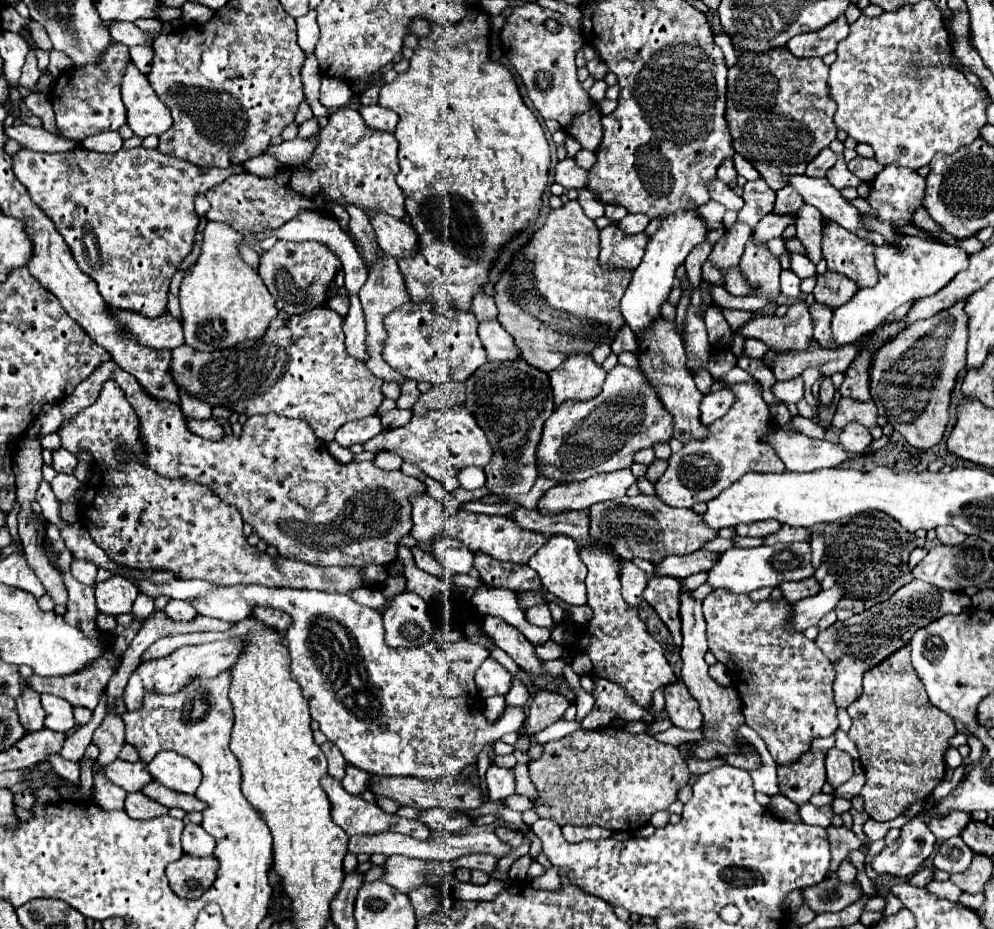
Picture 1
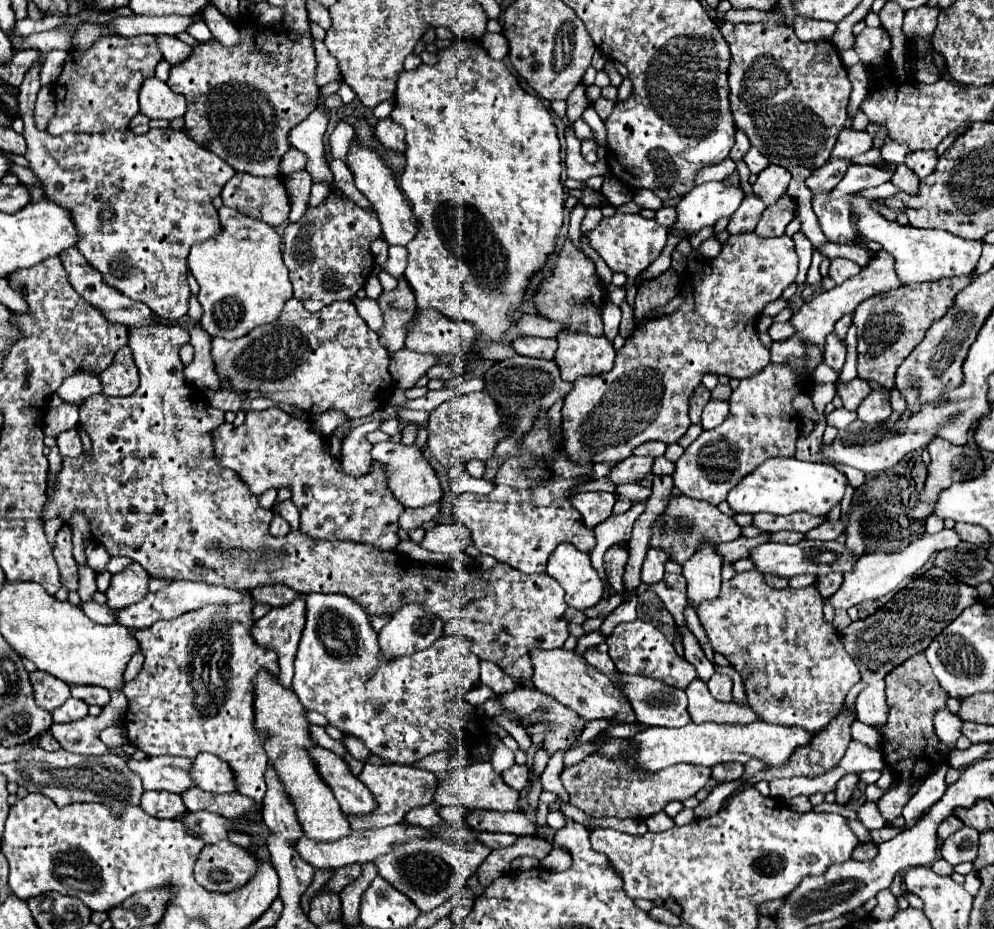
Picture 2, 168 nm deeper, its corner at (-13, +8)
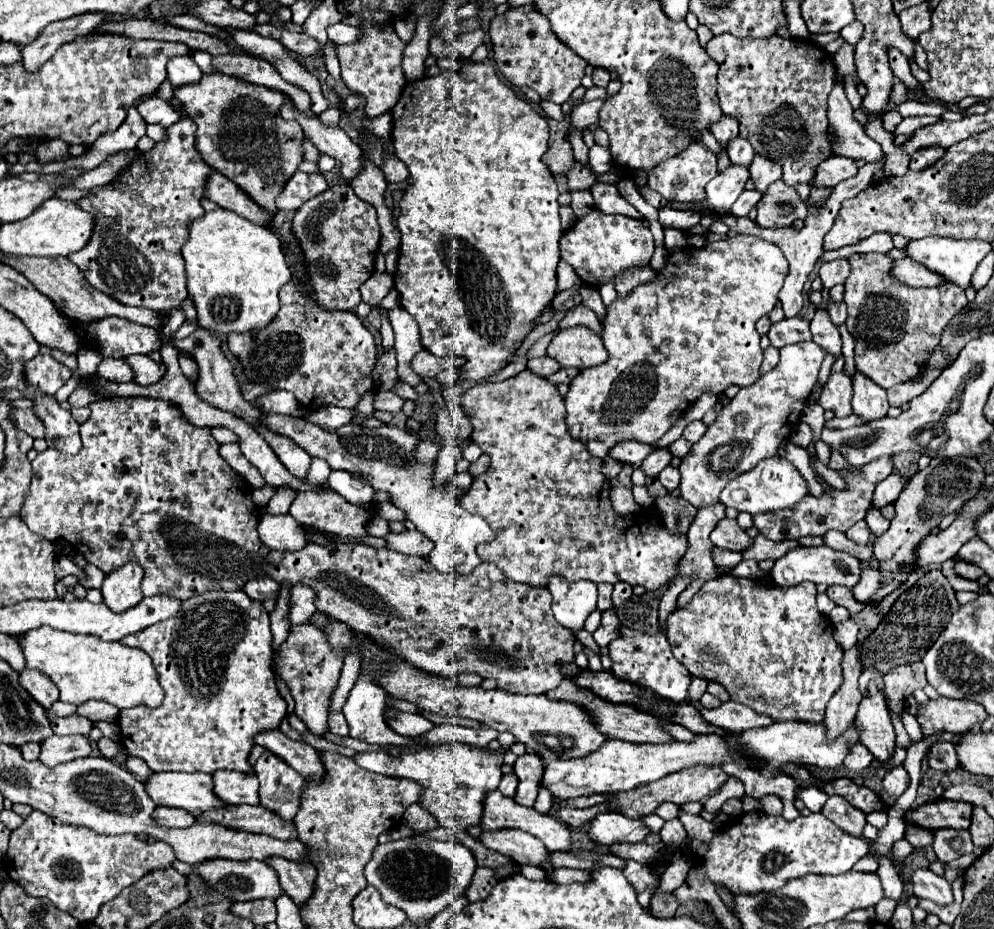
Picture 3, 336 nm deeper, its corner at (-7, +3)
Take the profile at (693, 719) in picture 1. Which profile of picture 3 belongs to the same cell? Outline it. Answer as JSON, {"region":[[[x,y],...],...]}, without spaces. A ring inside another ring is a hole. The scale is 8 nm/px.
{"region":[[[724,702],[720,708],[714,710],[706,710],[702,708],[702,704],[694,704],[696,708],[700,708],[700,714],[704,716],[704,720],[708,720],[710,724],[718,724],[720,728],[728,730],[728,732],[746,732],[752,728],[766,728],[770,724],[774,724],[774,720],[770,716],[758,714],[752,708],[748,708],[746,704],[738,704],[738,702]]]}

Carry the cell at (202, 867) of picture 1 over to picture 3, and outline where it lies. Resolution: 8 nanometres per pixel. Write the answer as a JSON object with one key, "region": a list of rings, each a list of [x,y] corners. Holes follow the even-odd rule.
{"region":[[[206,860],[204,864],[198,864],[198,866],[190,866],[190,864],[184,864],[184,862],[172,862],[172,868],[178,870],[180,874],[186,874],[186,872],[198,872],[200,876],[204,876],[204,880],[216,888],[218,892],[230,896],[232,900],[240,900],[240,902],[246,902],[246,900],[256,900],[256,898],[278,898],[284,894],[284,890],[280,888],[278,884],[278,876],[276,876],[276,870],[272,870],[266,862],[260,862],[260,860]]]}

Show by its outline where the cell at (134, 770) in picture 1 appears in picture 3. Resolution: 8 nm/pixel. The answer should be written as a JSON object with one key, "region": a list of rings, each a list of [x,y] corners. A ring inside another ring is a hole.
{"region":[[[158,772],[148,778],[146,790],[158,806],[176,806],[190,814],[226,806],[214,794],[212,776],[202,772]]]}

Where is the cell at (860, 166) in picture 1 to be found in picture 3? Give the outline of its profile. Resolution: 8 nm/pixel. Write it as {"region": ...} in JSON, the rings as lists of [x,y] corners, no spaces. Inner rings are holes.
{"region":[[[834,156],[834,158],[824,160],[818,166],[816,176],[814,176],[814,182],[816,184],[824,184],[828,188],[834,188],[838,182],[856,176],[856,172],[858,172],[858,166],[856,166],[856,162],[852,158]]]}

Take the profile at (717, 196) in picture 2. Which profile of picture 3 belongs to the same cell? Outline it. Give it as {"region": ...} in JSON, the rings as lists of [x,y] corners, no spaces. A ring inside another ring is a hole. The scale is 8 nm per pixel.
{"region":[[[730,164],[726,170],[720,170],[716,178],[712,178],[710,184],[706,186],[706,194],[708,194],[706,202],[726,210],[732,208],[736,198],[744,192],[748,178],[750,178],[750,172],[746,166]]]}

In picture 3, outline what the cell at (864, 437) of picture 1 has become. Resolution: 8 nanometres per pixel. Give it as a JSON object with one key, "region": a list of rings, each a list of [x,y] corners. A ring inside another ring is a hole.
{"region":[[[854,372],[852,376],[852,386],[854,386],[854,398],[852,398],[852,408],[854,414],[866,418],[866,420],[878,420],[884,418],[890,404],[886,400],[886,390],[868,380],[862,372]]]}

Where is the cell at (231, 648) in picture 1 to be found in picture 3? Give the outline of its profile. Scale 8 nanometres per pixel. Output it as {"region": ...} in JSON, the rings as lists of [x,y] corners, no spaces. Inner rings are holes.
{"region":[[[298,582],[292,586],[292,598],[290,598],[290,622],[292,622],[292,626],[306,624],[308,616],[312,616],[316,612],[314,598],[316,598],[316,592],[308,584]]]}

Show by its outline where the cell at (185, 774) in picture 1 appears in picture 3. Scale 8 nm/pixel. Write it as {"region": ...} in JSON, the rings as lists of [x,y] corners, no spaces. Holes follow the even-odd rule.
{"region":[[[220,770],[212,774],[214,792],[226,804],[260,804],[258,798],[258,778],[244,772]]]}

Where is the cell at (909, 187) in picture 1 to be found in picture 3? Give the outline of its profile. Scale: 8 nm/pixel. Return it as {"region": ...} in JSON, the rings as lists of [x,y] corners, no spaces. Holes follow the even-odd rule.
{"region":[[[928,146],[928,148],[920,148],[920,152],[912,154],[910,160],[910,170],[924,170],[928,166],[932,166],[934,162],[938,162],[944,156],[946,148],[938,148],[938,146]]]}

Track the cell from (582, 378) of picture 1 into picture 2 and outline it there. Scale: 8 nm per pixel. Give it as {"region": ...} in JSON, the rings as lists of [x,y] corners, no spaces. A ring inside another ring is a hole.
{"region":[[[586,333],[560,335],[556,351],[556,365],[564,381],[574,383],[578,377],[602,375],[614,367],[616,351],[606,337],[592,337]]]}

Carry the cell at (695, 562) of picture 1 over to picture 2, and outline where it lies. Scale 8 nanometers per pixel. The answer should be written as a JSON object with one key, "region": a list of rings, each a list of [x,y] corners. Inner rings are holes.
{"region":[[[760,533],[760,535],[754,537],[754,539],[738,537],[738,539],[734,539],[734,541],[728,541],[728,543],[718,545],[716,551],[718,551],[718,555],[722,557],[724,563],[734,563],[734,561],[746,557],[746,551],[750,551],[750,549],[756,547],[758,543],[766,543],[766,541],[768,541],[768,537],[766,537],[764,533]]]}

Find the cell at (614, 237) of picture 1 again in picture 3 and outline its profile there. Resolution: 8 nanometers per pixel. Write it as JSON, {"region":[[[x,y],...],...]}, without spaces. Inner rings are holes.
{"region":[[[592,208],[584,218],[576,220],[560,238],[562,260],[574,268],[578,278],[588,286],[612,282],[616,272],[636,266],[644,268],[650,264],[654,254],[654,236],[644,222],[628,216],[608,216]]]}

